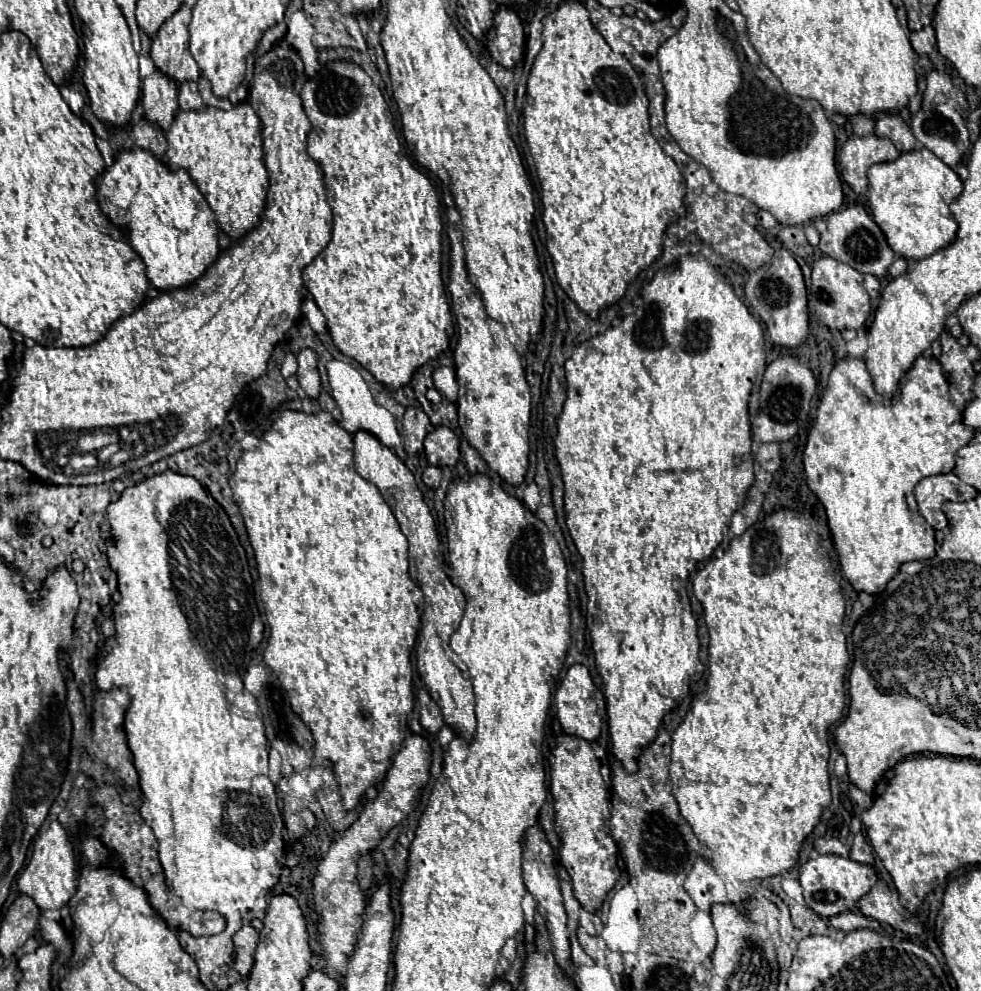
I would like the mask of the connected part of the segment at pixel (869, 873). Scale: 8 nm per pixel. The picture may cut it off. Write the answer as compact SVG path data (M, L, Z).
M818 855L814 859L808 859L800 867L800 877L798 877L804 893L806 905L818 913L820 917L832 917L844 911L854 911L856 903L862 895L866 895L872 885L876 883L876 871L870 865L858 863L850 857L840 857L840 855Z

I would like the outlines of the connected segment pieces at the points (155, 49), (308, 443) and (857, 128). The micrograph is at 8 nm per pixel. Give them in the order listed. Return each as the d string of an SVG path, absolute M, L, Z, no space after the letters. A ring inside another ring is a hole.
M182 5L152 39L150 57L158 71L162 71L174 83L190 81L198 75L198 65L188 51L188 23L192 11Z
M282 411L282 415L274 421L274 425L264 433L262 443L254 451L244 451L236 463L236 471L230 477L230 487L234 493L234 501L240 507L244 517L244 525L256 555L258 575L260 575L260 597L264 601L266 619L270 625L270 639L264 651L264 663L276 673L282 687L288 693L292 711L306 723L312 731L316 741L314 757L326 759L334 765L336 781L340 785L340 797L346 811L358 807L362 795L368 787L378 785L384 781L386 771L392 765L392 757L400 749L404 727L408 723L408 713L414 707L414 693L412 693L412 667L410 667L410 653L416 643L416 633L420 629L420 609L424 605L424 595L420 587L408 575L408 539L400 531L400 525L382 499L376 485L366 481L354 469L352 459L352 435L344 431L328 413L300 413L300 411Z
M850 117L852 125L854 125L854 135L864 137L864 135L872 135L874 133L874 119L868 117Z

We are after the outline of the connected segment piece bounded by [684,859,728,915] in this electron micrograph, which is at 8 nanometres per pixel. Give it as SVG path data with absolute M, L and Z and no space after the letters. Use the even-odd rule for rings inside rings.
M698 859L694 863L690 875L684 881L684 889L692 897L694 905L706 915L710 915L710 907L714 903L728 901L724 883L720 881L720 877L714 873L714 869L704 859Z

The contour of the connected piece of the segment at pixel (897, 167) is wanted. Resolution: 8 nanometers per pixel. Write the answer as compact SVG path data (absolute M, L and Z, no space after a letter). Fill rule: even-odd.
M928 149L902 153L896 161L878 163L868 169L868 205L870 205L872 217L876 225L882 229L882 233L886 235L890 249L904 259L930 257L934 251L940 251L942 247L948 247L954 241L958 223L950 211L950 203L958 199L960 193L962 193L962 181L956 175L956 171L950 169L946 163L942 163Z

